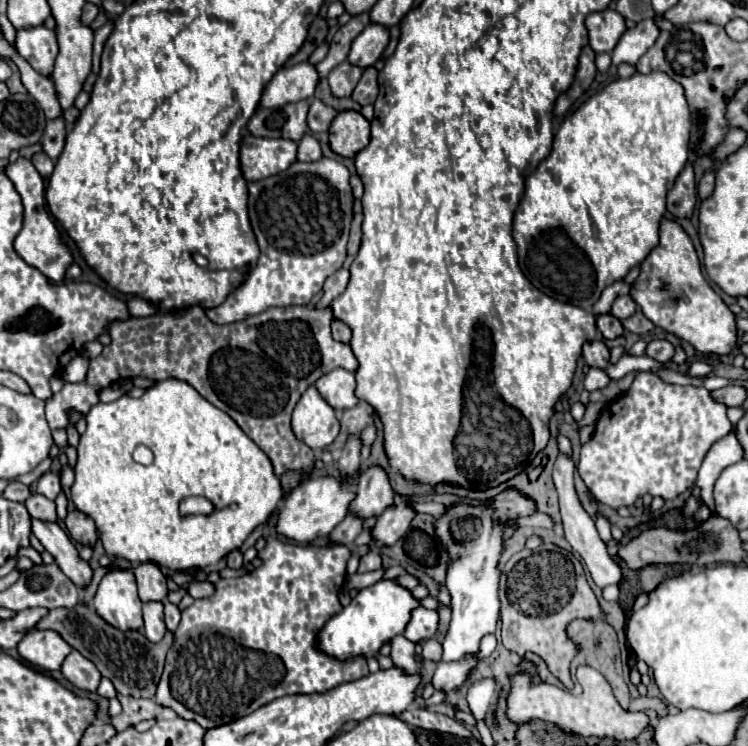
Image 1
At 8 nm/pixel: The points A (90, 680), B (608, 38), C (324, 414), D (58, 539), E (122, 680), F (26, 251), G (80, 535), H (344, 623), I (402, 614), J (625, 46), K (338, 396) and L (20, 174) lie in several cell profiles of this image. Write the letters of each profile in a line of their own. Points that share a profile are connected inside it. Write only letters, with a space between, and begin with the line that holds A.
A
B
C
D
E
F L
G
H I
J
K

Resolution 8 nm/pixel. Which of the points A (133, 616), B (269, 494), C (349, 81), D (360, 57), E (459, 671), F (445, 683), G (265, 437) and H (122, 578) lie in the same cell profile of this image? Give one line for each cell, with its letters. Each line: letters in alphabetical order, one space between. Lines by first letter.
A H
B
C
D
E F
G

